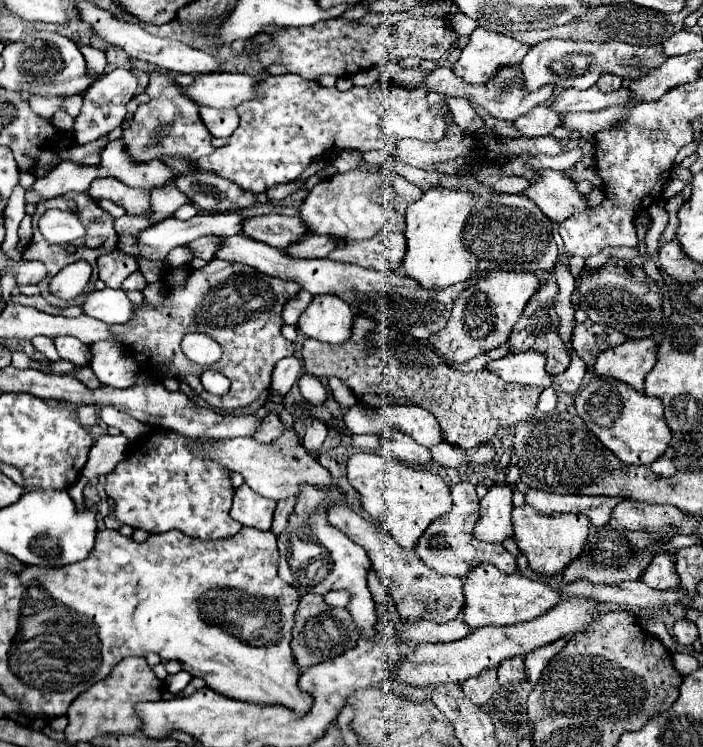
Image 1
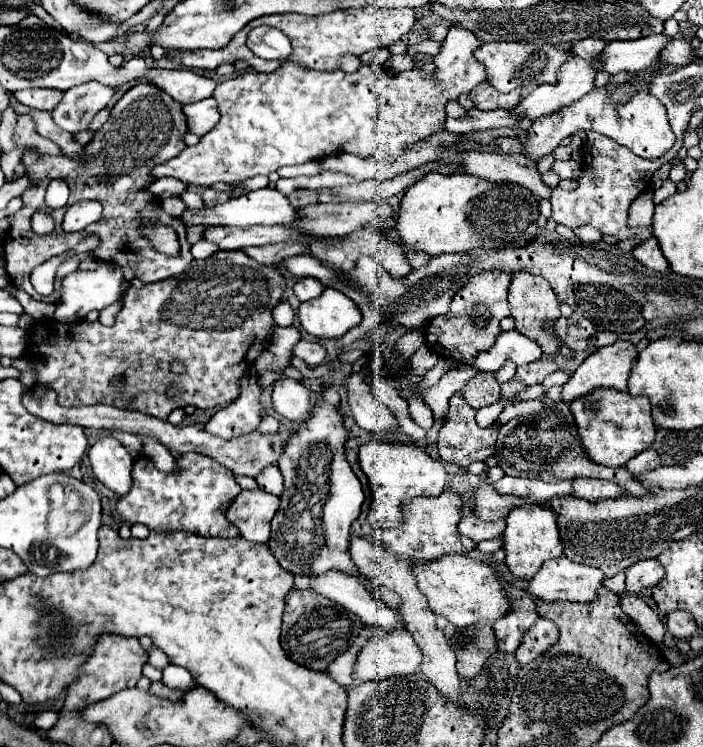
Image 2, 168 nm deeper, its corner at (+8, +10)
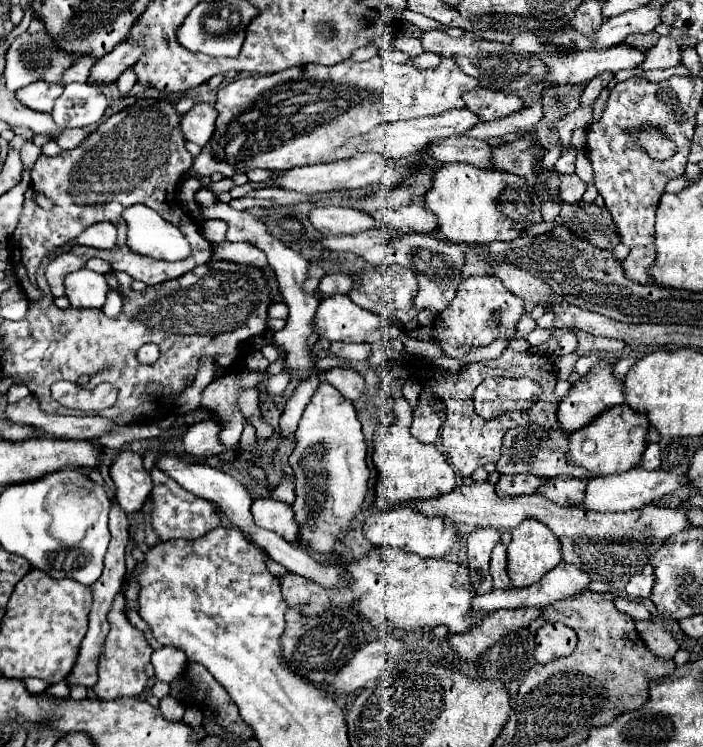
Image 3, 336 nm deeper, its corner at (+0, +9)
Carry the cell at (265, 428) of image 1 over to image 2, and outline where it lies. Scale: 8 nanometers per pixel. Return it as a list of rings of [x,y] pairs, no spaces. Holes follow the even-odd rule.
[[[250,370],[242,378],[240,396],[236,402],[218,410],[208,422],[206,430],[220,436],[220,438],[234,438],[256,430],[262,422],[262,402],[260,402],[260,388],[258,388],[258,372]]]

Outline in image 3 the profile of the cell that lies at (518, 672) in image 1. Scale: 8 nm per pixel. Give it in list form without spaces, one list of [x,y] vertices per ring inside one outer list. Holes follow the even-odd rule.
[[[498,543],[498,545],[492,549],[490,573],[492,573],[492,579],[494,579],[494,587],[496,587],[496,589],[512,587],[512,581],[508,579],[508,573],[506,573],[506,547],[504,547],[502,543]]]

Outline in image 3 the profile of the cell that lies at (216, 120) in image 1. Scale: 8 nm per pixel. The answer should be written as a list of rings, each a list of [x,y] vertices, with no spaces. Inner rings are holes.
[[[210,103],[194,105],[186,115],[182,115],[184,139],[204,147],[214,133],[214,123],[216,123],[214,105],[210,105]]]

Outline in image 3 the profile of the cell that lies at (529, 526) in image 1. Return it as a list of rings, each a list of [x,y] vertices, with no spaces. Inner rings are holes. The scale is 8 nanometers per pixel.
[[[526,519],[512,531],[512,541],[508,545],[508,577],[514,587],[530,587],[538,579],[542,579],[550,569],[554,569],[562,561],[560,545],[556,535],[540,521]]]

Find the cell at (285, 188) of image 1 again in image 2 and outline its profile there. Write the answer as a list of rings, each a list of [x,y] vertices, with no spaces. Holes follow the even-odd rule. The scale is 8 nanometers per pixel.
[[[254,176],[254,178],[250,178],[250,180],[244,180],[244,182],[238,184],[238,186],[240,186],[240,188],[244,186],[246,192],[258,190],[258,188],[266,188],[266,186],[268,186],[268,176]]]

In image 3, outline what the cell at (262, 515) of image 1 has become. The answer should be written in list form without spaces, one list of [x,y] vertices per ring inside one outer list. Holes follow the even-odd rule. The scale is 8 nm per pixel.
[[[256,499],[252,503],[252,515],[258,527],[278,533],[288,543],[298,543],[300,525],[294,519],[294,511],[286,503],[276,499]]]

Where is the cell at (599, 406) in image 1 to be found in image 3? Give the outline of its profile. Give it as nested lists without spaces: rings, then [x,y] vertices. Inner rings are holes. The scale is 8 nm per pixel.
[[[628,405],[612,407],[604,411],[600,417],[596,417],[582,431],[574,431],[570,435],[570,447],[566,459],[568,463],[588,469],[592,475],[614,475],[614,473],[630,471],[642,459],[646,447],[644,441],[646,431],[648,431],[648,419],[644,413],[634,413]]]

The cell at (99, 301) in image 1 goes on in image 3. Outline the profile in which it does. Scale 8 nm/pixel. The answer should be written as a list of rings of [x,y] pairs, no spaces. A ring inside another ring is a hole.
[[[78,269],[66,275],[64,289],[72,307],[100,309],[106,301],[106,293],[110,287],[106,285],[104,275],[90,269]]]

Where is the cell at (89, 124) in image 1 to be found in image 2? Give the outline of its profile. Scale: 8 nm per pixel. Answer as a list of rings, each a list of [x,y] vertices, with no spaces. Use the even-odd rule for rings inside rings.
[[[86,82],[82,86],[74,86],[64,92],[62,102],[52,112],[54,122],[72,134],[88,130],[92,118],[102,108],[106,108],[114,92],[116,88],[102,86],[100,82]]]

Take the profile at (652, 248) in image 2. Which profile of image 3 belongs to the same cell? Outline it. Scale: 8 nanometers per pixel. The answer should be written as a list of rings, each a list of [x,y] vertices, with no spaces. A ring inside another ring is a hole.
[[[634,247],[630,249],[628,257],[622,261],[624,275],[634,283],[648,283],[648,269],[654,263],[654,249],[652,247]]]

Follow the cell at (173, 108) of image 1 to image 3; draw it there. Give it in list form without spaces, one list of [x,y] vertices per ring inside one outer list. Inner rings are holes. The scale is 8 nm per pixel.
[[[142,99],[136,101],[136,105],[126,107],[100,123],[98,129],[90,133],[76,149],[62,151],[56,157],[40,155],[32,169],[32,185],[46,197],[50,197],[52,203],[56,201],[55,207],[44,211],[32,199],[26,199],[18,227],[12,235],[10,249],[14,273],[24,295],[30,301],[38,301],[42,297],[34,279],[40,261],[66,241],[78,237],[92,223],[100,223],[104,219],[114,223],[118,229],[118,243],[114,249],[106,251],[106,261],[114,271],[126,271],[132,279],[144,281],[148,285],[158,285],[210,261],[212,245],[202,237],[198,223],[190,221],[188,213],[176,203],[178,181],[192,167],[192,155],[184,147],[184,135],[178,125],[180,115],[176,113],[172,103],[164,99]],[[86,197],[96,197],[96,201],[86,203]],[[136,203],[152,207],[168,223],[182,227],[182,233],[190,243],[190,255],[186,259],[174,263],[158,261],[152,257],[136,255],[128,249],[128,245],[124,243],[126,227],[122,211],[128,205]],[[26,275],[32,279],[32,285],[26,285]]]

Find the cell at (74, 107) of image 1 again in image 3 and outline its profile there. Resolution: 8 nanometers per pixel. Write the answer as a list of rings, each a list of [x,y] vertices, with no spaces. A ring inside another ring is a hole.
[[[38,81],[38,83],[30,83],[22,89],[16,91],[16,99],[22,101],[26,107],[34,109],[34,111],[42,111],[42,113],[50,113],[54,107],[54,101],[58,99],[58,95],[62,95],[62,85],[58,83],[46,83],[46,81]]]

